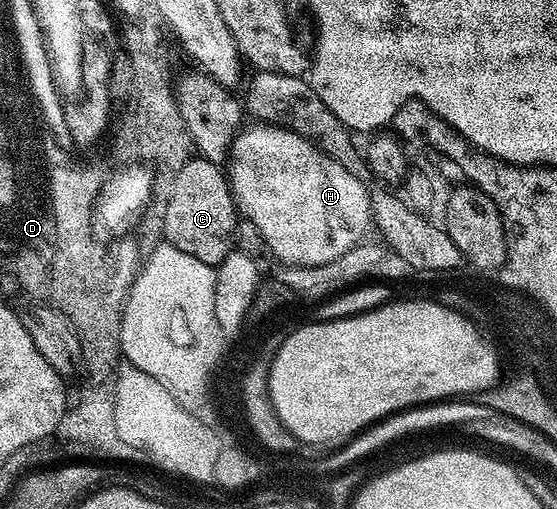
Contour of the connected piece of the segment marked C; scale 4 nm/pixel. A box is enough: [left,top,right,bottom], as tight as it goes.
[160,157,240,268]

